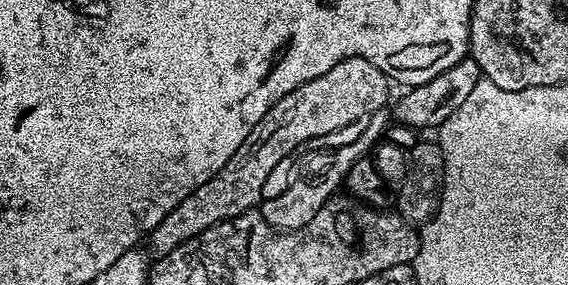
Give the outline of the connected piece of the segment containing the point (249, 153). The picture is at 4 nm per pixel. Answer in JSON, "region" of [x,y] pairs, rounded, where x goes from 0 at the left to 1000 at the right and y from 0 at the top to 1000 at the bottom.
{"region":[[[616,204],[600,211],[572,267],[558,267],[558,281],[544,281],[544,295],[530,295],[516,323],[509,323],[468,407],[438,463],[431,505],[410,533],[403,575],[389,589],[368,635],[354,646],[276,800],[266,811],[262,853],[285,898],[305,884],[319,856],[326,856],[340,828],[361,814],[391,779],[424,758],[433,737],[451,733],[467,691],[463,663],[477,625],[477,607],[518,533],[525,512],[539,505],[546,484],[576,484],[623,428],[637,432],[653,404],[669,396],[681,358],[681,302],[685,277],[650,211]]]}

